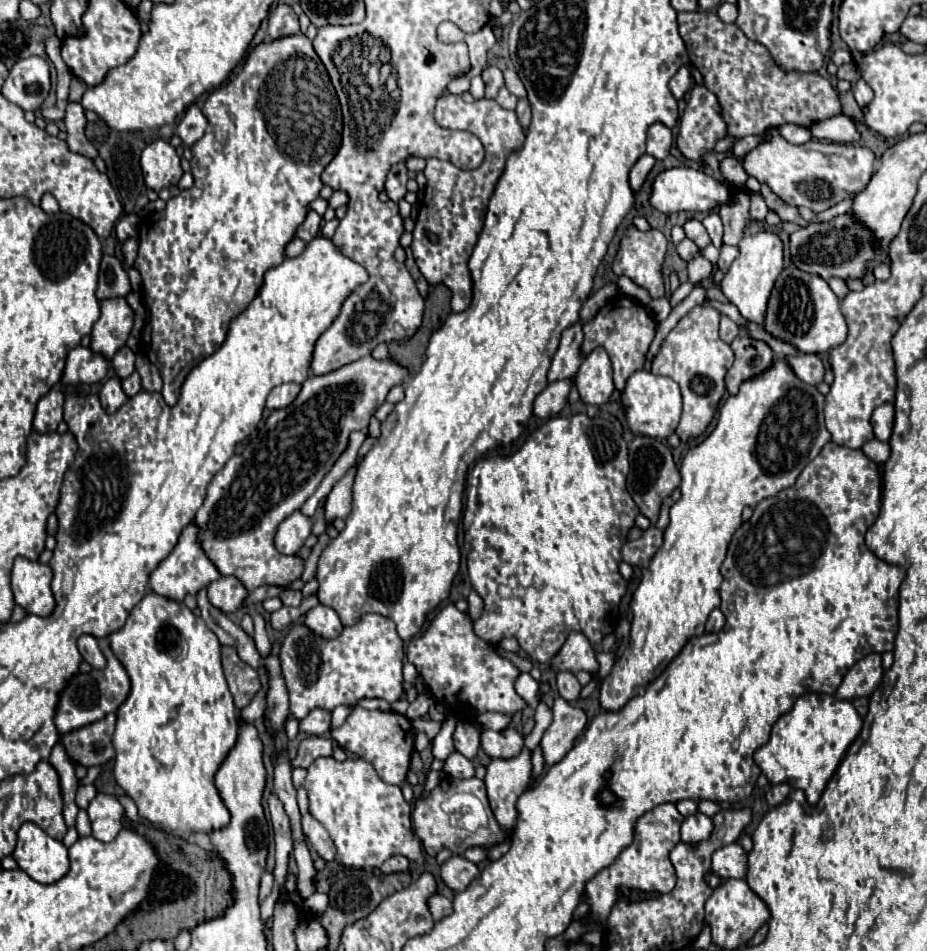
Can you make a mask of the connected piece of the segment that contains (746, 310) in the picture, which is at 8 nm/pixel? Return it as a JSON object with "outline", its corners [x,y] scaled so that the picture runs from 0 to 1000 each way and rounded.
{"outline":[[[821,243],[817,247],[804,247],[797,256],[797,264],[797,270],[791,274],[778,295],[778,306],[806,338],[823,340],[832,304],[845,283],[845,256],[836,245]]]}

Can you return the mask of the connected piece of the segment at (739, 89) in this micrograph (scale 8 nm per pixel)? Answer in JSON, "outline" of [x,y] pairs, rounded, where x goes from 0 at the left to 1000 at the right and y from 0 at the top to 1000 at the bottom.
{"outline":[[[750,12],[750,14],[732,14],[732,35],[739,43],[739,49],[743,54],[745,66],[758,77],[761,91],[767,94],[778,110],[778,121],[784,129],[784,138],[799,146],[804,142],[821,142],[830,134],[843,134],[847,129],[860,129],[860,131],[877,131],[881,127],[894,125],[899,121],[907,119],[907,106],[903,96],[894,89],[892,83],[888,83],[883,77],[862,77],[862,75],[843,75],[827,52],[810,43],[802,37],[802,33],[795,26],[780,24],[771,12]]]}

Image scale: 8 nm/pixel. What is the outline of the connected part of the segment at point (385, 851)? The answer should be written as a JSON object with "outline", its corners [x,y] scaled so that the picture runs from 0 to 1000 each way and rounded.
{"outline":[[[344,796],[331,809],[327,828],[331,830],[331,836],[333,836],[333,855],[355,874],[355,878],[364,891],[364,899],[361,899],[364,907],[368,907],[372,912],[385,912],[385,914],[411,912],[422,899],[435,899],[448,907],[458,905],[456,889],[446,876],[443,846],[437,842],[433,828],[411,821],[411,817],[402,809],[402,804],[396,802],[394,798],[374,796],[372,800],[364,800],[359,796]]]}

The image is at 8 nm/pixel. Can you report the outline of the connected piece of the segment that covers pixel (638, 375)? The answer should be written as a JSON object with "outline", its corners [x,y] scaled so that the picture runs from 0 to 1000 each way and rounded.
{"outline":[[[685,390],[670,413],[670,426],[674,434],[674,445],[683,455],[698,460],[722,460],[735,438],[735,411],[724,396],[704,394],[702,390]]]}

